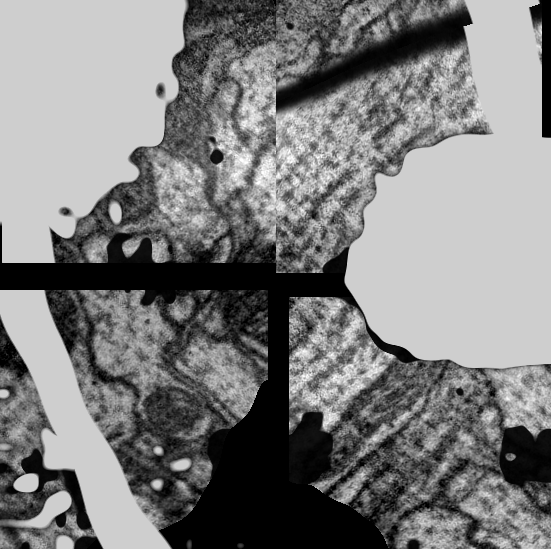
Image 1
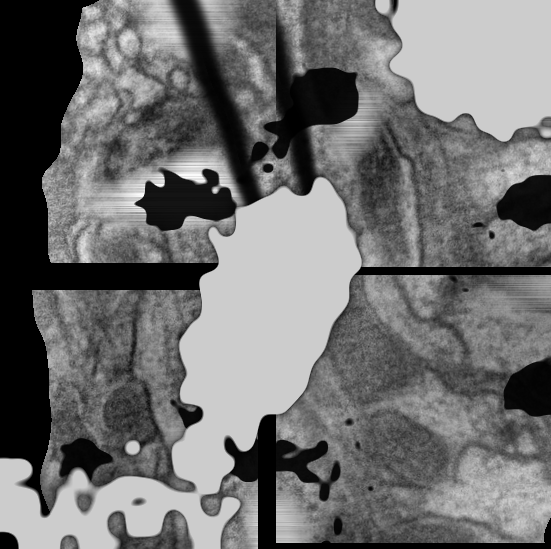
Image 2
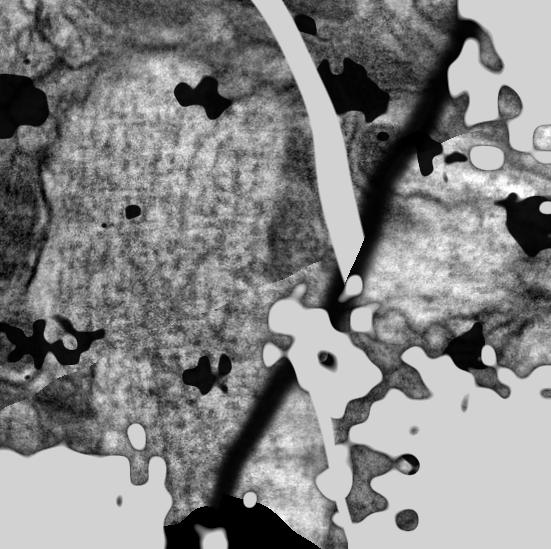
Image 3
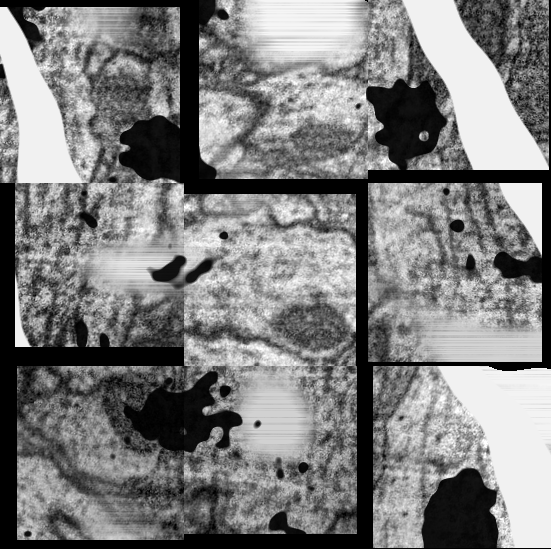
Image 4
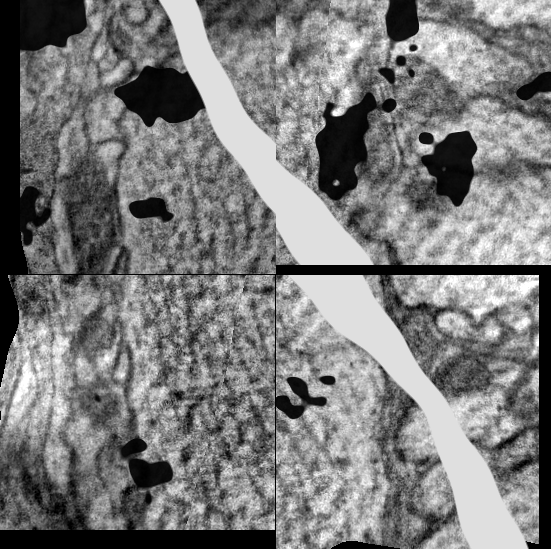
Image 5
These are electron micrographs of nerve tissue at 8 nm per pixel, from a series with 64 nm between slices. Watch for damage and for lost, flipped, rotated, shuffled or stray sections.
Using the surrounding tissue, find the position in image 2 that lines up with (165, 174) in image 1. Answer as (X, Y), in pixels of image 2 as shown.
(420, 411)

